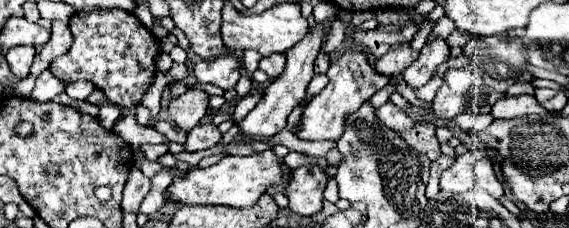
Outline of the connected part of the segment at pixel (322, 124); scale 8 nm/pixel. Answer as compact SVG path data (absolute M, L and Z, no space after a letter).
M347 50L331 60L331 66L327 70L329 84L313 96L313 100L305 106L303 116L299 120L299 130L295 132L301 140L331 140L337 142L345 130L345 116L355 112L365 100L369 100L379 88L389 84L389 78L375 72L369 66L369 60L363 52Z

